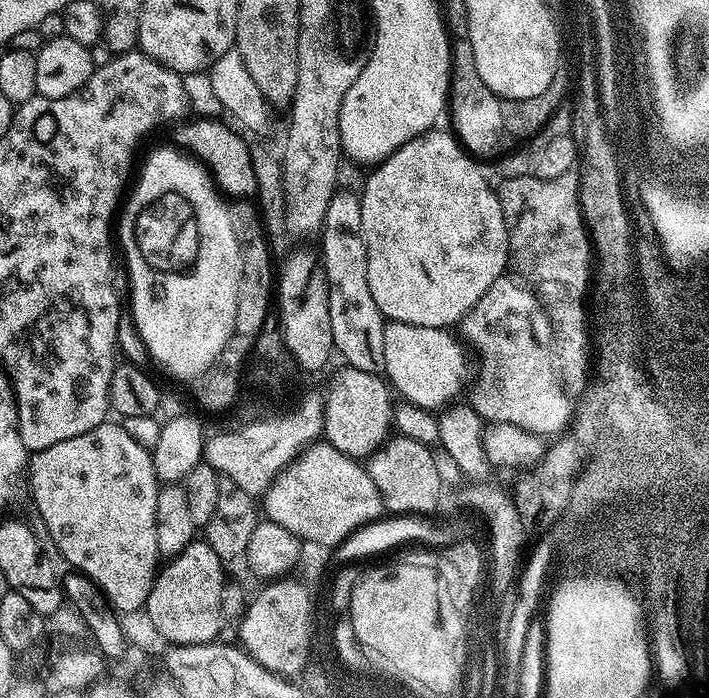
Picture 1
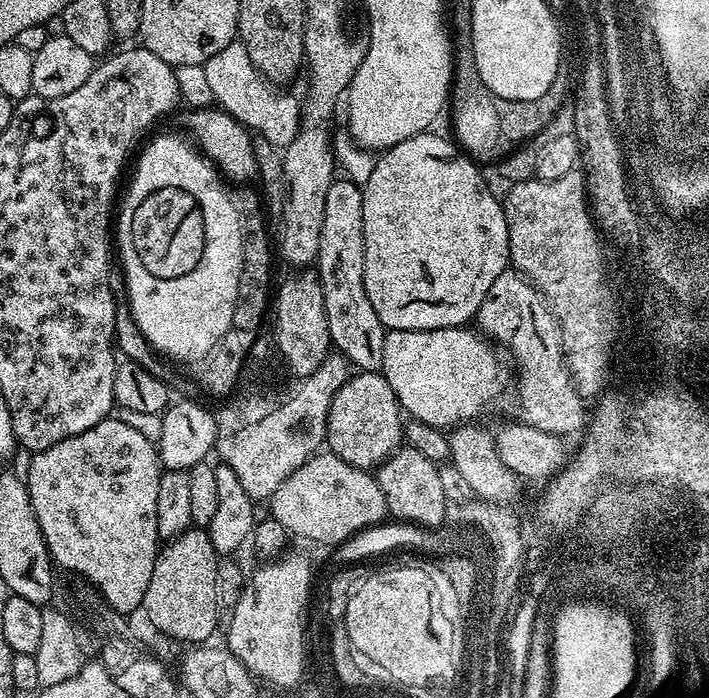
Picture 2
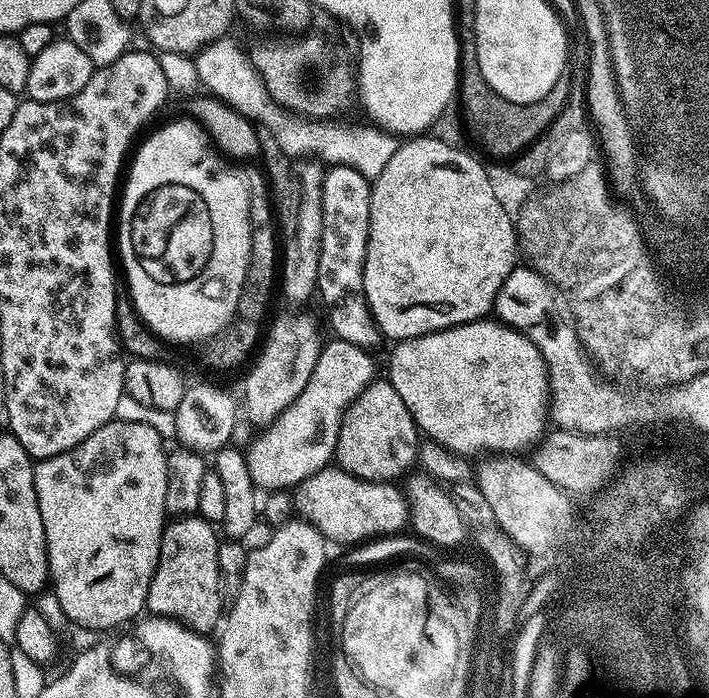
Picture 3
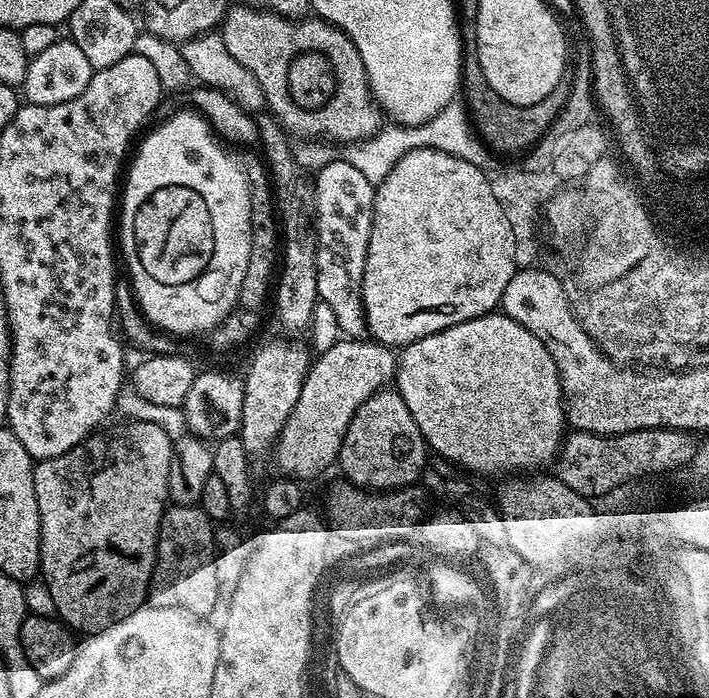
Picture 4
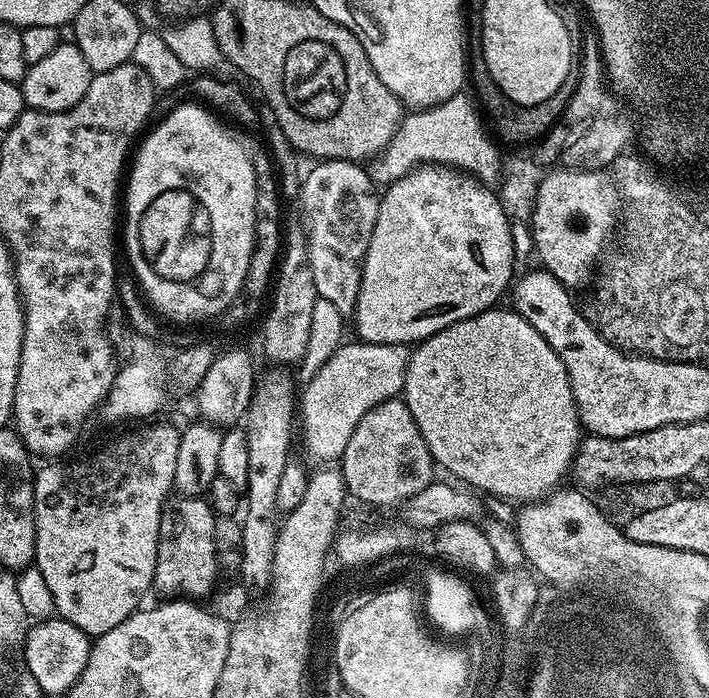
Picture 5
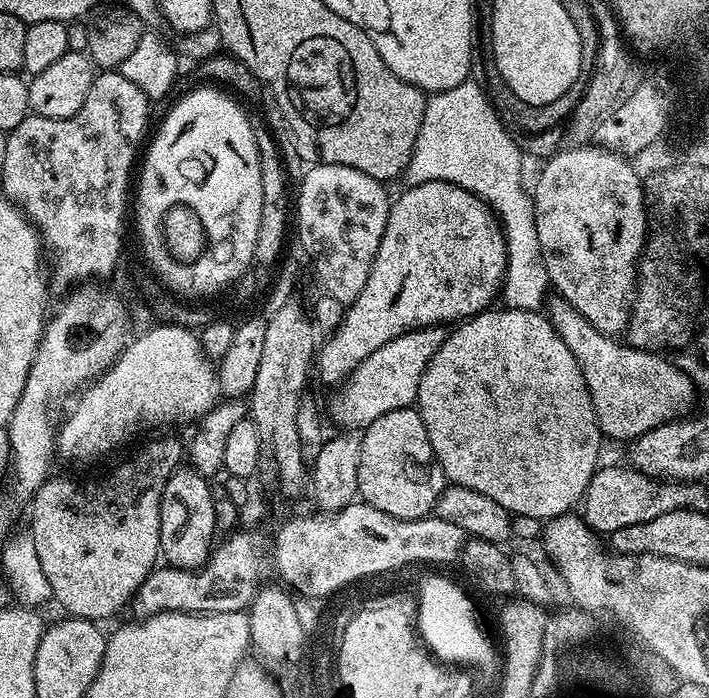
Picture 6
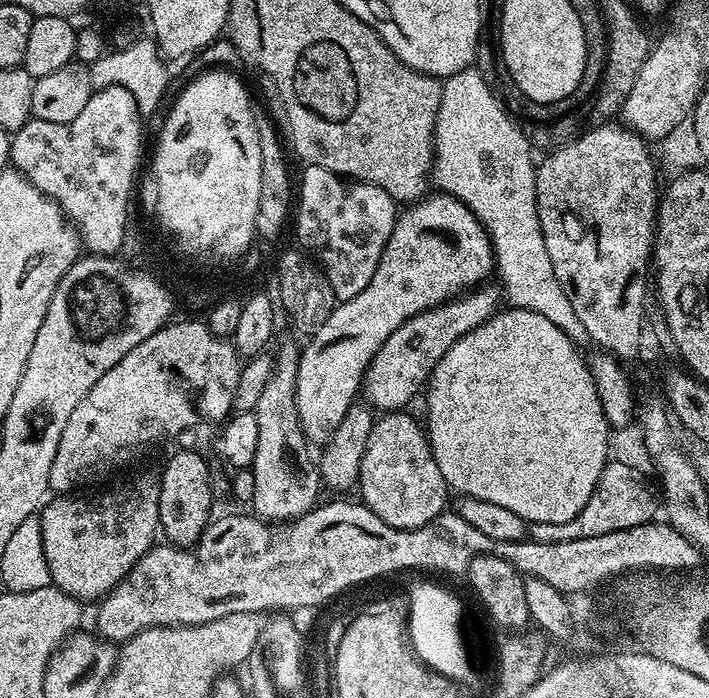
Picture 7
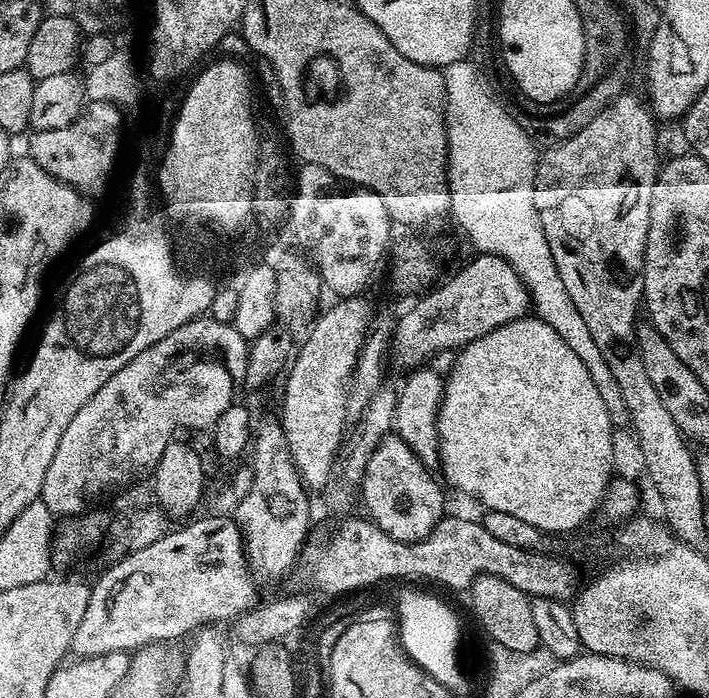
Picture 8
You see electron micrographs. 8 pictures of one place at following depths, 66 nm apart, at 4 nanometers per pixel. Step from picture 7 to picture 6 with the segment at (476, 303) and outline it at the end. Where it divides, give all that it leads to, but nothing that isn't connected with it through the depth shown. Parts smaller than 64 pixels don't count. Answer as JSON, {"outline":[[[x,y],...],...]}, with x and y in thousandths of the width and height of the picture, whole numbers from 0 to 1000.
{"outline":[[[621,467],[590,470],[574,476],[528,501],[481,544],[474,562],[463,573],[463,590],[480,616],[512,616],[550,589],[580,585],[587,577],[590,547],[606,513],[626,489],[628,471]]]}

